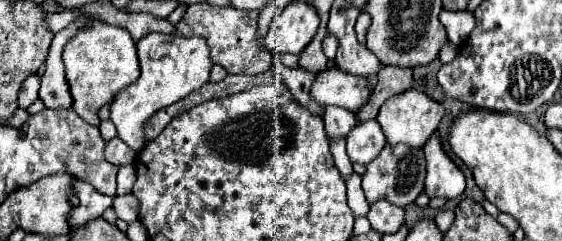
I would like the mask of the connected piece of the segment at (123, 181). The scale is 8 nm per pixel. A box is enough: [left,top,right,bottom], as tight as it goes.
[117,164,135,194]

